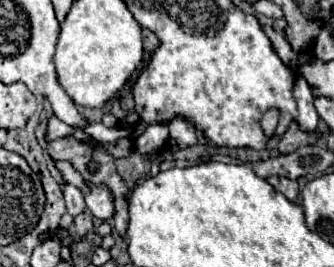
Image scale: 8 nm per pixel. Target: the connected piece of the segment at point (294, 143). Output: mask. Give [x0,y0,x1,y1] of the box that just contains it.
[278,121,318,155]

